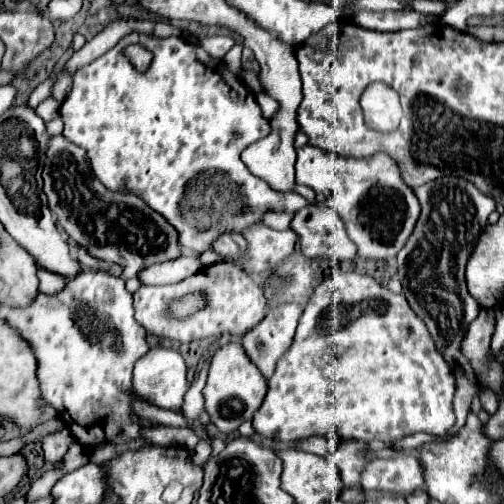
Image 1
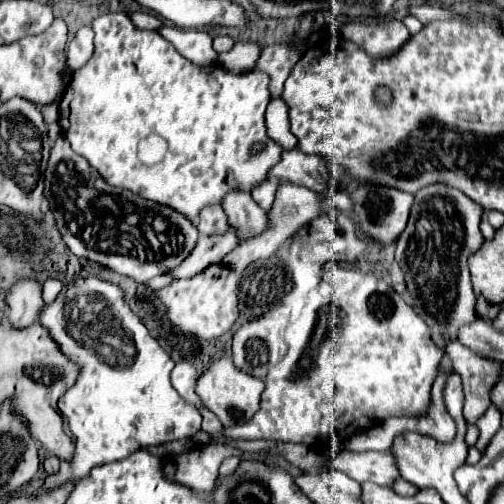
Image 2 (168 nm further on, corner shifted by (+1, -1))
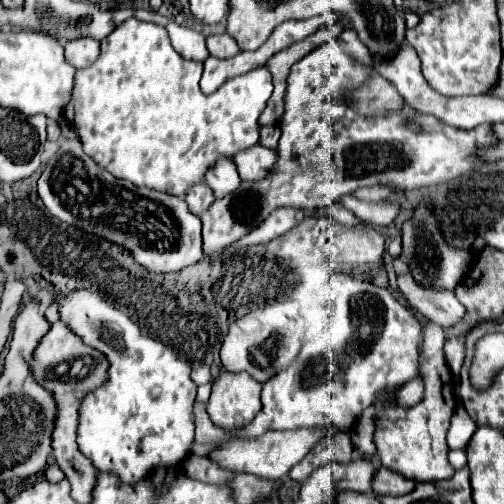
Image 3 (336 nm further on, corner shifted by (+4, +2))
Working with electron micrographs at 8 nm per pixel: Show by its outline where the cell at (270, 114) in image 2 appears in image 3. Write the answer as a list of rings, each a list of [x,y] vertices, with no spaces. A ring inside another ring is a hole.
[[[261,126],[261,142],[259,144],[267,146],[267,148],[275,148],[279,136],[281,136],[279,126]]]

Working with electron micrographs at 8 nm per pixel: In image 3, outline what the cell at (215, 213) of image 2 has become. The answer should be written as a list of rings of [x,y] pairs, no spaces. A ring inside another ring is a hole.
[[[203,182],[203,184],[197,184],[189,190],[189,194],[185,196],[185,202],[189,204],[189,210],[195,214],[195,216],[201,216],[201,212],[205,212],[205,208],[209,208],[209,204],[213,204],[215,196],[213,196],[213,190]]]

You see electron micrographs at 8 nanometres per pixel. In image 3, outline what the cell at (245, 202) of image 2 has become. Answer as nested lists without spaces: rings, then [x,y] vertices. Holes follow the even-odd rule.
[[[221,158],[215,162],[213,168],[209,168],[209,172],[205,174],[205,182],[213,188],[215,196],[221,198],[221,196],[229,196],[229,192],[237,190],[237,184],[241,184],[241,178],[239,178],[239,172],[237,172],[233,160]]]

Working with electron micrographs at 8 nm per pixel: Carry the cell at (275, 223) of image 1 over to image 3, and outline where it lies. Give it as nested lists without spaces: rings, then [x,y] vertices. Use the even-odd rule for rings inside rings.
[[[251,146],[239,152],[233,162],[237,164],[241,180],[265,180],[265,176],[273,172],[273,164],[277,164],[277,150],[265,146]]]

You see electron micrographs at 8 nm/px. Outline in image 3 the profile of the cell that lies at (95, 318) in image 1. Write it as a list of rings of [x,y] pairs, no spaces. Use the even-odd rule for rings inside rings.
[[[73,290],[65,294],[65,300],[59,302],[59,320],[81,340],[97,348],[109,360],[107,380],[95,390],[87,392],[79,404],[79,424],[77,424],[77,444],[79,450],[93,462],[97,470],[115,472],[127,484],[135,484],[145,478],[157,466],[173,466],[185,454],[189,444],[193,442],[195,424],[193,424],[193,402],[197,386],[191,382],[189,372],[191,366],[187,360],[177,358],[165,344],[147,338],[141,334],[139,326],[131,322],[121,310],[105,300],[99,292],[89,290]]]

